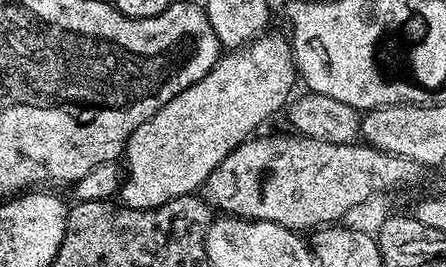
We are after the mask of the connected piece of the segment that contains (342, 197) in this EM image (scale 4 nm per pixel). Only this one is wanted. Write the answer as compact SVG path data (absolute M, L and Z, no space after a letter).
M295 133L289 134L289 139L284 135L263 135L237 145L221 161L218 169L214 169L210 177L206 177L202 197L208 202L209 207L228 217L261 219L289 227L297 233L304 233L304 230L307 232L309 229L339 224L343 215L348 215L355 207L362 206L371 195L380 195L383 191L396 191L399 187L412 187L415 183L422 182L426 175L426 168L418 161L378 151L360 141L314 141Z

